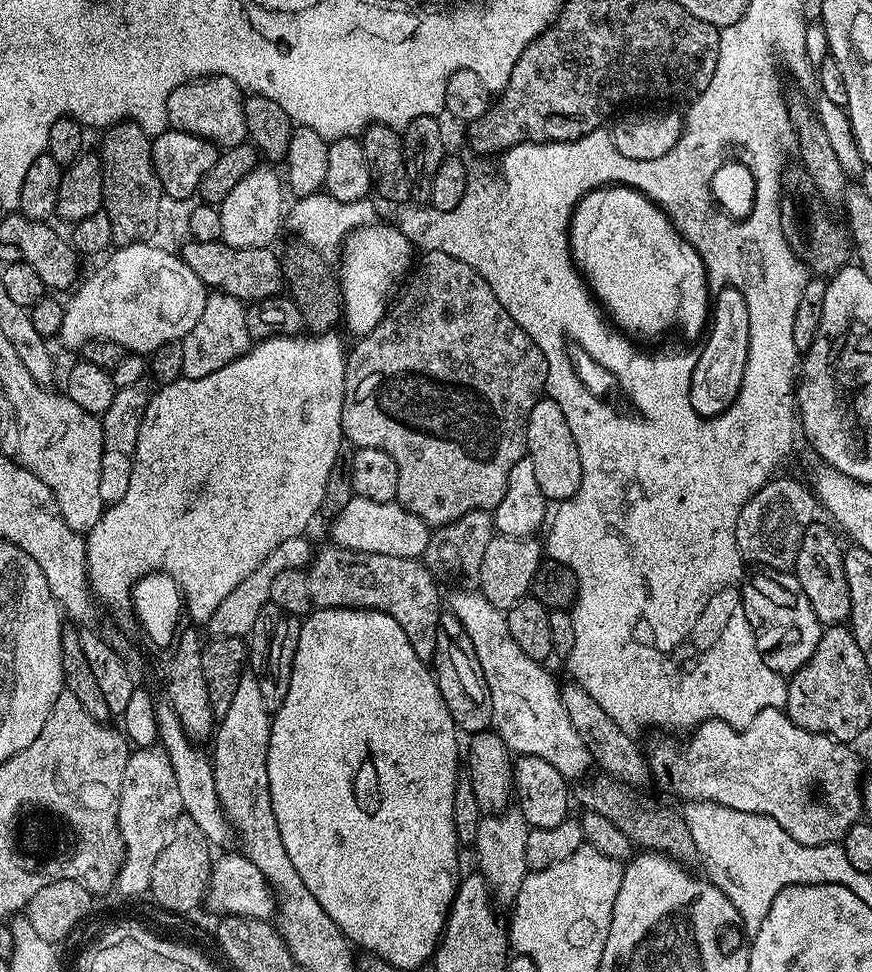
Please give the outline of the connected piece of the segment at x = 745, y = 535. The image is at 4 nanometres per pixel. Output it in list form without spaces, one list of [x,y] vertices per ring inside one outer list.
[[[773,478],[742,506],[736,523],[736,544],[749,565],[764,570],[792,570],[796,567],[802,534],[817,519],[818,501],[811,487],[796,480]]]

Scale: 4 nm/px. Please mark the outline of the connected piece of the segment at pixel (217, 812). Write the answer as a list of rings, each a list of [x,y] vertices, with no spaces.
[[[157,703],[156,721],[158,722],[158,742],[164,753],[170,758],[170,766],[174,766],[174,778],[178,781],[178,794],[182,798],[183,815],[189,816],[197,823],[202,834],[206,834],[209,845],[233,843],[234,829],[220,808],[218,790],[214,790],[214,774],[209,753],[204,752],[199,743],[189,740],[182,722],[178,722],[178,714],[174,714],[171,704]]]

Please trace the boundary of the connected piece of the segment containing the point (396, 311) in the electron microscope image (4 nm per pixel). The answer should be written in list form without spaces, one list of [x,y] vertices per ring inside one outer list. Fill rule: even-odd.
[[[424,252],[419,257],[406,287],[399,293],[398,299],[389,307],[388,313],[370,330],[370,334],[359,337],[356,345],[351,345],[346,356],[346,382],[344,383],[344,401],[342,402],[342,430],[344,440],[356,448],[373,448],[386,450],[390,458],[394,458],[394,466],[398,466],[398,490],[395,503],[402,505],[410,514],[418,514],[430,526],[449,524],[462,514],[471,512],[487,512],[494,510],[498,502],[502,502],[502,494],[506,494],[506,482],[510,482],[510,470],[528,451],[528,423],[530,410],[545,395],[548,382],[548,363],[538,350],[538,346],[510,318],[506,306],[498,302],[494,290],[467,264],[445,252]]]

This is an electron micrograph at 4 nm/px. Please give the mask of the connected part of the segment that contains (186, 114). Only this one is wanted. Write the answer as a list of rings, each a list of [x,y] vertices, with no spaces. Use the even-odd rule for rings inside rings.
[[[210,76],[178,86],[166,98],[168,123],[177,132],[189,132],[206,138],[221,149],[233,148],[248,140],[246,130],[245,93],[230,78]]]

